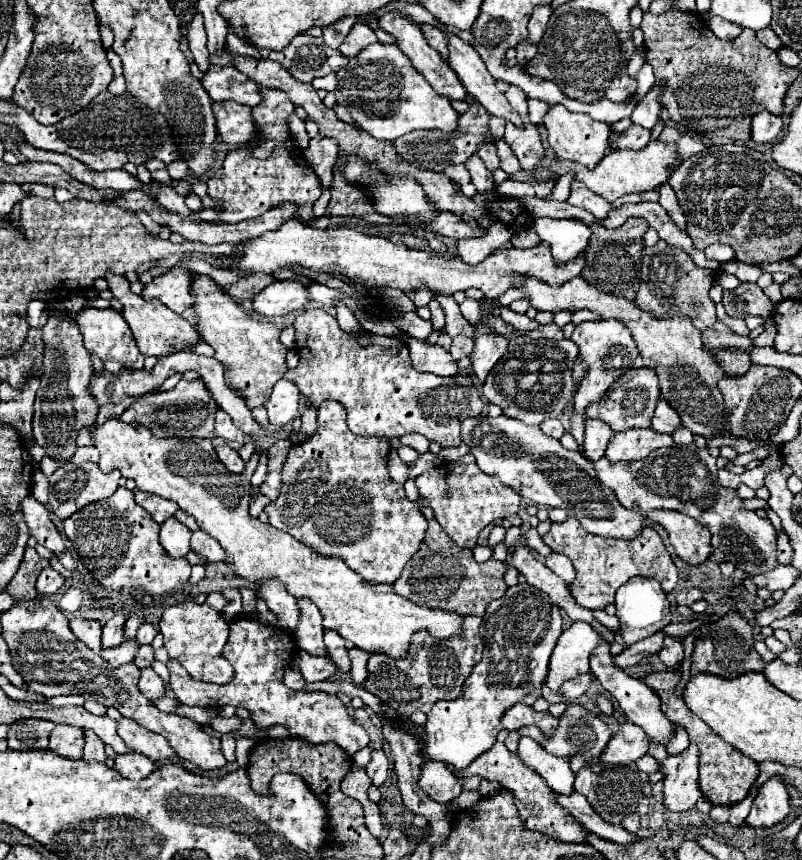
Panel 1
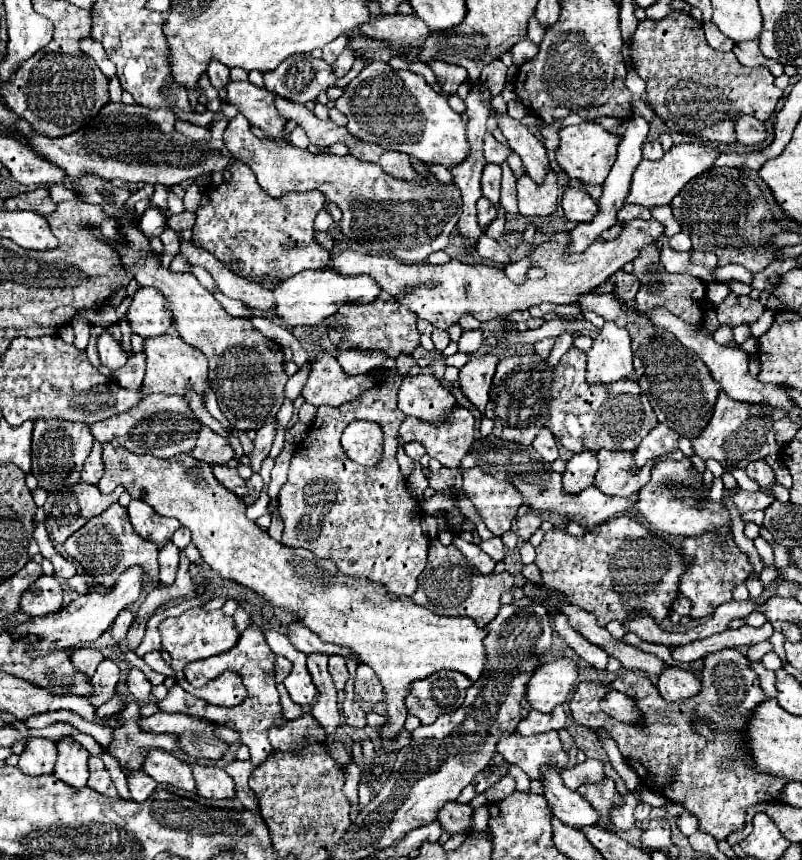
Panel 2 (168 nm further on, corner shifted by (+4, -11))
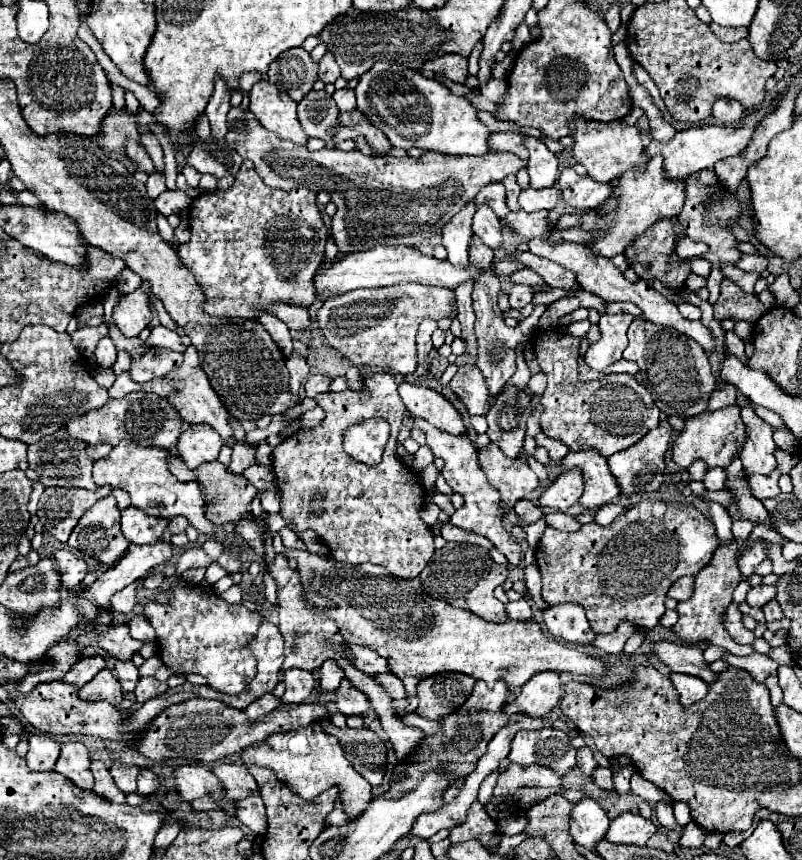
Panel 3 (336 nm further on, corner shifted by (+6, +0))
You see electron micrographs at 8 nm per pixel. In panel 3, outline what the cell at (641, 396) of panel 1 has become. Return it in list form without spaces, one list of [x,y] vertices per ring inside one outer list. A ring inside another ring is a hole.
[[[537,328],[533,332],[535,352],[543,374],[547,374],[547,388],[541,396],[543,414],[541,430],[561,440],[569,450],[597,448],[605,458],[633,446],[649,428],[659,424],[659,408],[651,394],[631,374],[605,374],[593,382],[577,380],[577,354],[581,340],[557,330]]]

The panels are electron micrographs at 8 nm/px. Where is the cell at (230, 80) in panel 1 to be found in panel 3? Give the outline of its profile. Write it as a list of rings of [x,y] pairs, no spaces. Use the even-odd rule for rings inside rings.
[[[259,80],[257,84],[253,84],[249,98],[251,98],[251,112],[257,116],[263,128],[297,144],[307,142],[307,136],[301,130],[295,112],[297,102],[289,100],[289,96],[285,96],[285,92],[277,88],[277,84]]]

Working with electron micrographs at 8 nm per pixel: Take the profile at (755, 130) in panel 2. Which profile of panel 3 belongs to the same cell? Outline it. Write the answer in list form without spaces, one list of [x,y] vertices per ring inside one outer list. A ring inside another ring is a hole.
[[[721,98],[713,104],[713,118],[719,122],[719,124],[737,124],[741,122],[745,114],[745,108],[741,104],[737,104],[735,100],[727,100],[727,98]]]

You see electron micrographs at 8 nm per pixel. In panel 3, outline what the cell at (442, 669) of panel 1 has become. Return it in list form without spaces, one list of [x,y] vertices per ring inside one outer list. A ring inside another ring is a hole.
[[[445,672],[437,676],[427,676],[419,682],[419,706],[417,714],[427,720],[441,720],[461,706],[473,688],[475,680],[471,676],[461,676],[459,672]]]

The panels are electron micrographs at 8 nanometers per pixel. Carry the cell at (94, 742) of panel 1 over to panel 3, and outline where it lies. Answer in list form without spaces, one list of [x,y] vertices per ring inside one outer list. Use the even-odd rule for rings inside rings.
[[[91,760],[91,772],[95,776],[93,792],[97,792],[99,796],[103,796],[111,802],[125,802],[125,794],[117,788],[113,776],[109,774],[107,766],[101,760]]]

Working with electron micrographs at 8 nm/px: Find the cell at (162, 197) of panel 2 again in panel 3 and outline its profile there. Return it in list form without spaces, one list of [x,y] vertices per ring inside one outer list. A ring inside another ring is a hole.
[[[165,190],[163,194],[159,194],[155,198],[155,208],[163,214],[163,216],[169,216],[169,214],[177,214],[181,212],[183,208],[189,208],[191,204],[191,196],[183,190]]]

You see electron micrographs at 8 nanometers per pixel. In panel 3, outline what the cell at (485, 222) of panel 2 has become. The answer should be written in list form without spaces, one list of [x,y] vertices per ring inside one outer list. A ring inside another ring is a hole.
[[[481,206],[475,216],[473,216],[473,232],[489,246],[489,248],[499,248],[503,238],[501,238],[501,222],[495,216],[495,212],[489,206]]]

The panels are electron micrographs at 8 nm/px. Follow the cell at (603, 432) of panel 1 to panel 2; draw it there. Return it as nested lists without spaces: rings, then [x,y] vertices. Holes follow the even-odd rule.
[[[575,453],[563,471],[563,491],[569,495],[577,495],[583,489],[593,485],[597,471],[595,453]]]

